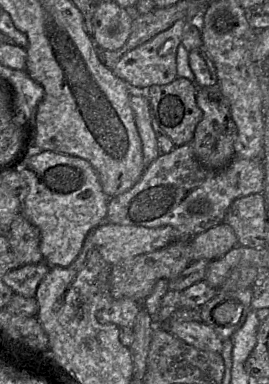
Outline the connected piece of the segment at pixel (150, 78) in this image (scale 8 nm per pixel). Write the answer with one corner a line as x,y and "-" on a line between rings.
187,19
178,20
169,29
155,35
150,40
146,41
145,43
139,45
138,47
136,47
136,48
132,49
131,51
127,52
126,54
124,54
120,58
120,60
117,62
115,67
112,69
114,75
116,75
118,78
124,80
129,85
129,87
133,89
133,91
139,91
139,92
146,92
146,90
148,88
150,88
151,86
154,86
154,85
165,85
165,84
171,83
173,80
175,80
177,78
177,51
178,51
179,45
182,43
182,36
183,36
184,29
190,22
195,22
195,21
190,21

